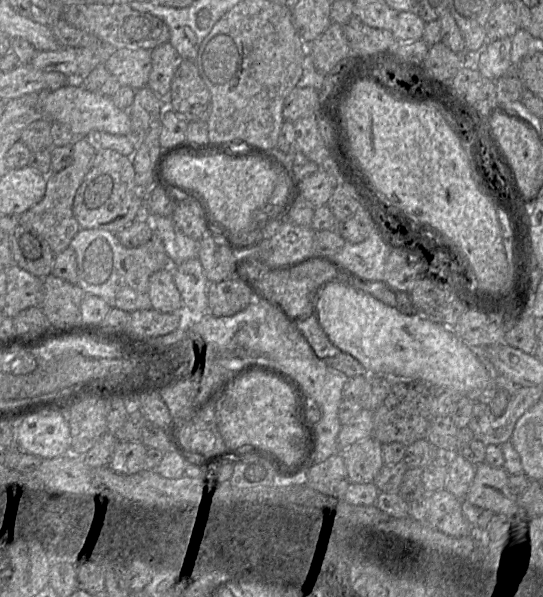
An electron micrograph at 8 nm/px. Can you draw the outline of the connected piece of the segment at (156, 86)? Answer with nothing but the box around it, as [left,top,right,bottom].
[147,42,181,107]

